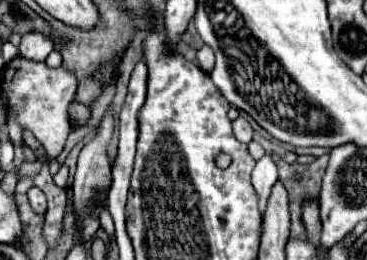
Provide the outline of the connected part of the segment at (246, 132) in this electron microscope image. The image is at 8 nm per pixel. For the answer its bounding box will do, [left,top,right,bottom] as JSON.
[234,117,252,143]

